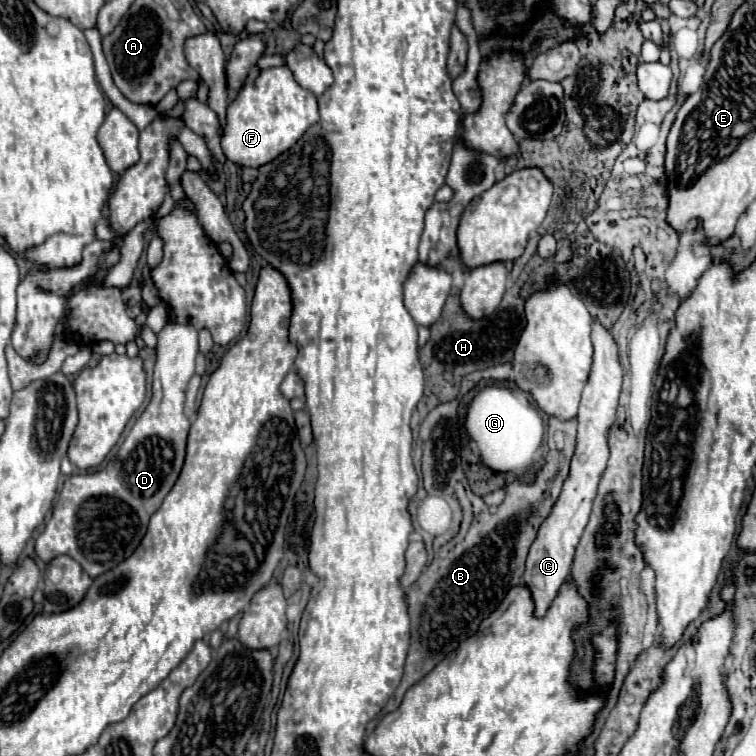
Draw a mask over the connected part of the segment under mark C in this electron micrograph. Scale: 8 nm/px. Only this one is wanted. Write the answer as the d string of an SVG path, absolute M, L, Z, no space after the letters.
M593 320L593 332L591 332L591 342L593 342L593 366L589 380L583 388L583 398L579 404L579 432L577 432L577 450L571 460L571 474L563 484L561 496L557 498L553 512L549 518L543 522L539 528L537 540L533 542L529 556L527 556L527 568L525 568L525 578L523 584L531 590L531 598L535 604L535 618L543 618L555 600L559 588L563 582L569 578L573 554L577 548L577 542L583 534L583 528L589 522L591 514L591 504L597 494L597 484L601 478L601 472L607 466L607 434L609 428L615 422L615 410L617 410L617 400L619 400L619 390L621 390L621 364L619 364L619 352L617 352L617 342L613 334L599 322Z

